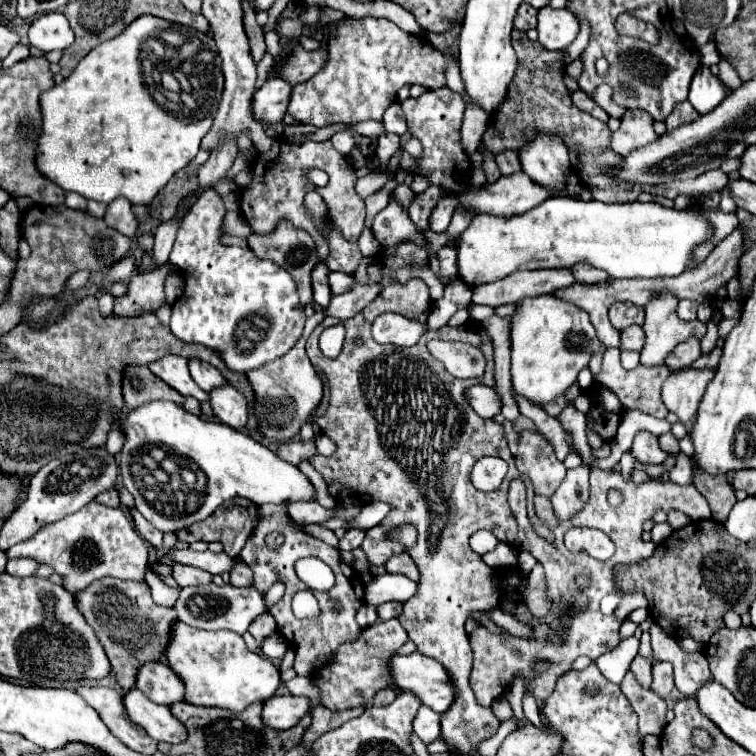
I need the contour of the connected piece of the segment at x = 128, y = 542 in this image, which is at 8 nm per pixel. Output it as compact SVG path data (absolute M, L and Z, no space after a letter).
M89 502L79 512L43 526L31 540L9 548L5 556L9 560L33 558L39 564L51 566L53 572L63 578L63 588L69 594L77 594L105 576L145 582L145 572L149 568L147 542L137 534L129 516L121 508L109 508L99 502Z

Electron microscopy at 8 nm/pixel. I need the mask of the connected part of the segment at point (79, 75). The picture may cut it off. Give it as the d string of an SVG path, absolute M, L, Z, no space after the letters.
M157 16L135 18L119 36L99 44L99 48L93 48L77 64L69 78L41 94L41 134L35 142L35 166L43 176L47 176L53 184L59 184L65 192L77 192L87 200L97 200L103 204L111 204L119 196L127 198L131 204L151 204L157 192L173 178L173 174L197 156L203 136L211 130L219 96L223 94L223 72L217 60L213 70L215 94L197 98L195 110L189 110L189 122L181 122L175 114L157 106L149 96L147 86L143 84L139 46L163 28L175 28L175 24Z

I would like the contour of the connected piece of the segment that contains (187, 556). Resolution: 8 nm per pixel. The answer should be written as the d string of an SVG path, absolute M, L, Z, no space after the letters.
M189 548L185 550L171 550L167 554L171 560L181 562L181 564L189 564L189 566L197 566L201 570L207 570L211 574L223 574L223 572L231 572L235 566L235 560L231 556L227 556L225 552L221 554L213 554L213 552L193 552Z

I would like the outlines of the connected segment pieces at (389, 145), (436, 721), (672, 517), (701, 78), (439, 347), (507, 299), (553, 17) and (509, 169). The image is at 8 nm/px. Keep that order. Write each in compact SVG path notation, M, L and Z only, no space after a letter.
M387 132L379 136L379 146L377 146L377 150L375 150L375 154L377 154L379 160L381 160L379 170L387 168L389 158L391 158L397 150L399 150L399 136L387 134Z
M421 706L413 720L413 730L425 744L429 744L441 736L441 716L431 708Z
M677 510L669 512L669 524L671 524L671 528L673 528L673 530L679 530L679 528L687 526L689 522L691 522L691 518L689 518L689 516L685 516L683 512L677 512Z
M701 66L699 72L693 76L691 90L689 90L689 102L699 114L711 112L715 106L719 106L725 98L725 90L721 80L717 80L707 66Z
M431 340L429 352L455 378L479 378L485 372L485 358L479 348L465 342Z
M525 270L493 284L473 288L473 302L497 308L503 304L517 304L529 296L551 294L571 284L575 284L575 276L571 276L569 270Z
M541 8L537 14L537 32L539 42L547 50L563 50L569 46L579 34L579 20L571 16L569 10L555 10L555 8Z
M499 152L499 156L495 156L497 166L501 170L501 174L515 174L521 172L521 164L517 160L517 152Z

